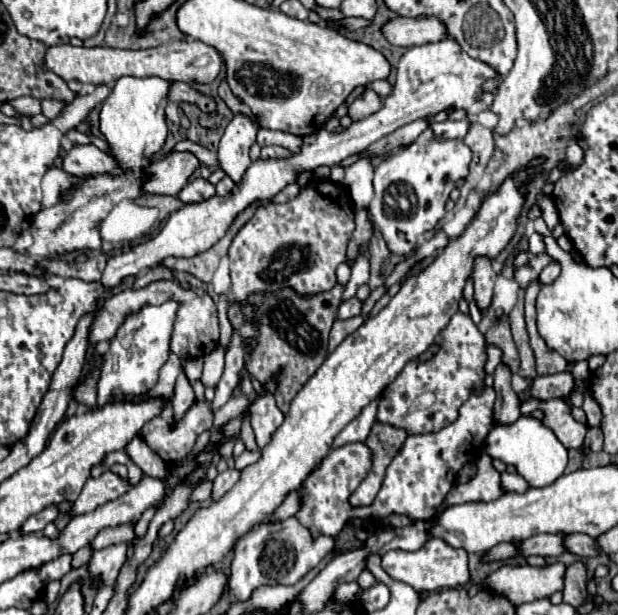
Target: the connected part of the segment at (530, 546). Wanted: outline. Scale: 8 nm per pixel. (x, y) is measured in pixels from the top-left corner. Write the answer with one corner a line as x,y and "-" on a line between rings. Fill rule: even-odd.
557,532
557,534
539,534
539,536
531,536
523,542
521,546
521,556
559,556
565,552
565,534

